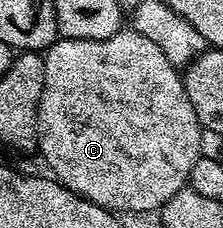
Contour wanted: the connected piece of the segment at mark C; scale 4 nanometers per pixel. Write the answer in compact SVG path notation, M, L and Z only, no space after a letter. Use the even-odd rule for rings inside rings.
M121 28L113 36L105 40L81 40L80 38L60 37L53 45L47 47L43 60L43 95L39 101L39 136L37 139L38 153L43 153L47 166L55 181L60 182L67 190L80 194L85 200L102 206L112 212L119 210L155 210L164 206L173 195L188 185L191 169L201 157L199 145L203 130L197 120L197 112L193 112L193 104L183 87L180 71L149 40L149 36L139 34L130 28Z

